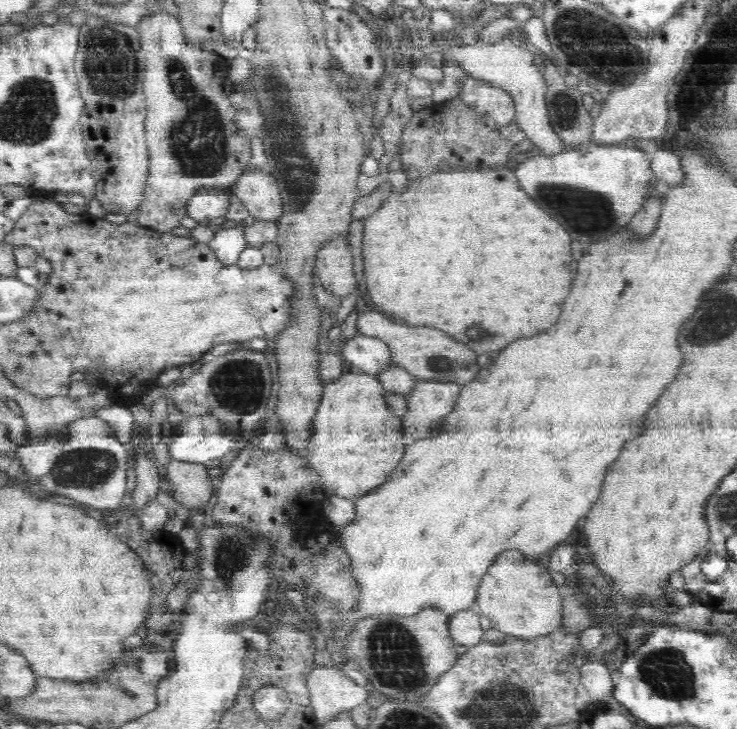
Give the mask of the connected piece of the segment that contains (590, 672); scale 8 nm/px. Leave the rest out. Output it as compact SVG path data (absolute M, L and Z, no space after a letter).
M599 660L586 661L578 668L580 682L586 687L589 696L600 700L613 700L612 678L608 667Z

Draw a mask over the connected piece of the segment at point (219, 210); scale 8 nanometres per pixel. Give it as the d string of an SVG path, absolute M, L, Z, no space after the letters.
M232 187L202 189L189 200L189 216L207 224L207 221L227 214L233 196Z

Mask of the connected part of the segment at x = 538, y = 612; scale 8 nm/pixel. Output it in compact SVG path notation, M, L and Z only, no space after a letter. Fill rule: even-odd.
M517 547L502 550L498 555L478 580L474 608L490 620L503 638L530 639L558 629L562 622L562 594L545 566Z

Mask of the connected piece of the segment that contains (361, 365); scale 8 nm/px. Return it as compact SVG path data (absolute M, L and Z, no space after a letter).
M357 333L351 339L342 338L334 348L342 356L347 367L356 366L362 373L378 374L382 366L390 363L390 351L384 341Z

